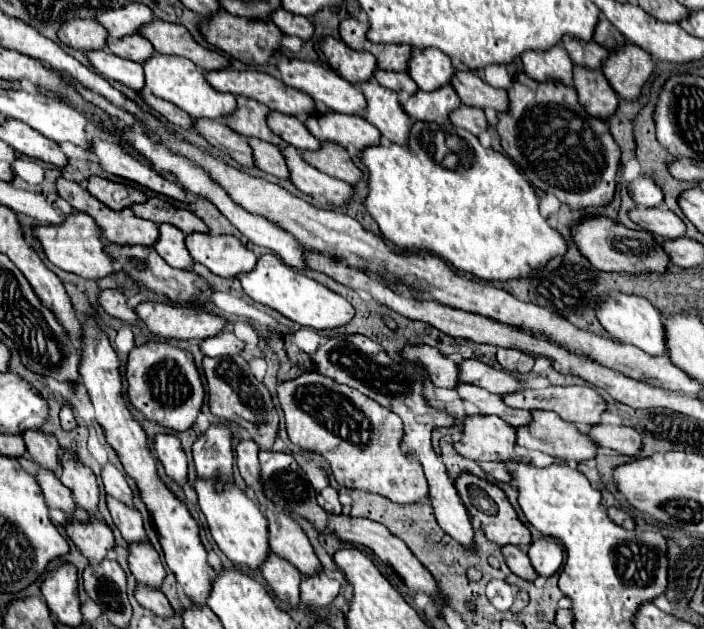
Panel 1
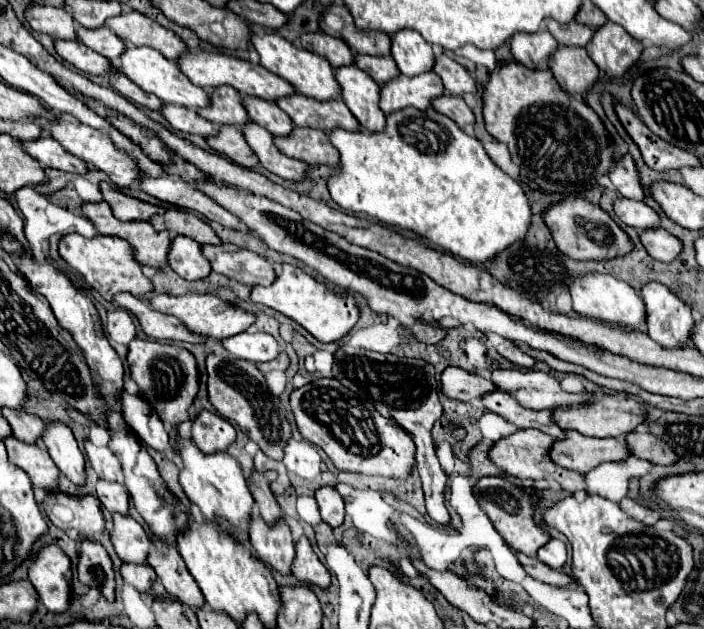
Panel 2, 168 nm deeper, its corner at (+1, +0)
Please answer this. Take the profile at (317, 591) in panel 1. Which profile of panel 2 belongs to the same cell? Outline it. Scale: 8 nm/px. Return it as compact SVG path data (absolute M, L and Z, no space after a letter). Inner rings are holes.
M304 535L296 541L292 575L298 581L306 581L306 583L312 583L312 585L318 585L318 587L328 587L330 585L330 571L320 563L316 553L312 551L310 541Z

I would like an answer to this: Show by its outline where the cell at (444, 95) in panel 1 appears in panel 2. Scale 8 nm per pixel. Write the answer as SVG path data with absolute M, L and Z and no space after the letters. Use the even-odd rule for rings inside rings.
M434 71L416 77L406 77L400 73L380 85L380 109L384 113L392 113L408 105L416 109L428 109L430 99L442 95L442 91L444 85Z

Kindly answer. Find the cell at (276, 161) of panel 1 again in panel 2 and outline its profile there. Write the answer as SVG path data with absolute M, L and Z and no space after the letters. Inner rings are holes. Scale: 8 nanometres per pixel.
M220 125L216 135L206 137L206 143L220 155L232 159L234 163L252 169L256 167L256 155L248 151L248 145L244 145L244 135L240 135L240 129L232 125Z

